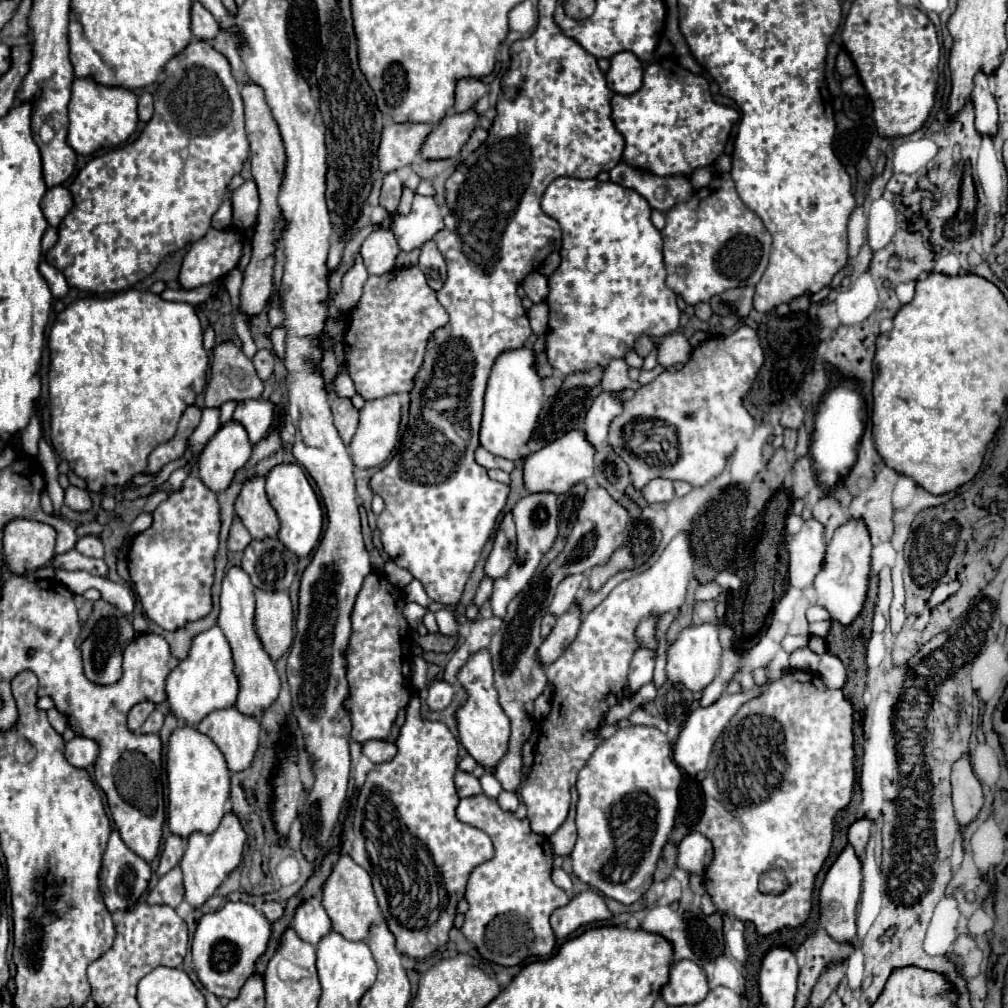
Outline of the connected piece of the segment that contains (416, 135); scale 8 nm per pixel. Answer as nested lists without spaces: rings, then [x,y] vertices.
[[[392,123],[386,125],[382,131],[382,141],[378,149],[380,159],[380,171],[388,173],[394,169],[400,169],[404,165],[410,165],[432,131],[434,125],[430,123]]]

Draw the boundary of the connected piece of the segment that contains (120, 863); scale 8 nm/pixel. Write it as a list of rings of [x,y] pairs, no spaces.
[[[112,831],[108,847],[104,851],[104,861],[102,861],[102,869],[100,869],[100,891],[104,895],[104,903],[108,907],[110,913],[114,911],[126,911],[130,907],[134,907],[140,899],[140,895],[148,889],[150,883],[150,865],[140,859],[140,855],[136,855],[132,849],[126,847],[126,843],[120,839],[118,831]]]

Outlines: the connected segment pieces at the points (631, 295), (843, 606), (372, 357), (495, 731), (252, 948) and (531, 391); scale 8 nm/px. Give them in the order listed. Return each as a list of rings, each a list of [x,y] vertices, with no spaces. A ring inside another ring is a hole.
[[[560,177],[556,181],[552,181],[548,185],[548,189],[544,191],[542,195],[542,209],[546,215],[554,217],[558,223],[560,223],[560,229],[562,229],[562,249],[560,249],[560,257],[562,257],[562,263],[560,267],[556,269],[556,275],[552,275],[548,279],[548,331],[546,331],[546,355],[548,355],[548,361],[550,365],[560,371],[562,375],[570,375],[570,373],[576,373],[576,371],[590,371],[594,367],[602,367],[606,369],[610,365],[612,359],[624,359],[628,351],[634,351],[634,345],[636,341],[642,337],[642,335],[652,335],[652,337],[664,337],[664,335],[670,335],[678,329],[678,323],[680,323],[680,309],[678,309],[678,303],[676,303],[676,295],[666,287],[666,269],[664,269],[664,263],[662,263],[662,235],[660,231],[652,225],[650,221],[650,205],[648,201],[638,193],[638,191],[632,191],[628,187],[622,187],[622,185],[616,185],[612,181],[598,181],[598,179],[572,179],[572,177]]]
[[[850,519],[848,523],[838,527],[832,541],[828,543],[826,565],[818,573],[814,587],[818,593],[818,605],[826,607],[830,611],[832,619],[840,621],[842,625],[852,623],[864,605],[868,577],[870,577],[870,569],[872,569],[870,549],[872,549],[872,545],[870,545],[868,529],[866,529],[864,521],[860,521],[860,519]]]
[[[418,265],[370,277],[360,301],[350,313],[348,331],[344,335],[348,375],[352,377],[358,395],[368,401],[412,391],[416,371],[420,371],[424,361],[426,343],[432,333],[446,323],[448,313],[438,303],[436,291],[428,287]]]
[[[488,651],[474,653],[458,673],[458,681],[468,693],[468,701],[456,713],[460,741],[466,747],[466,751],[476,759],[476,763],[482,765],[486,771],[498,767],[500,759],[504,757],[504,751],[508,751],[508,739],[510,739],[510,719],[506,717],[506,713],[498,703],[498,693],[494,689],[492,675],[494,673]]]
[[[228,901],[222,909],[206,913],[192,939],[192,967],[200,983],[216,997],[236,999],[242,985],[252,977],[258,957],[268,949],[272,923],[250,903]]]
[[[528,347],[504,351],[490,373],[486,397],[484,397],[484,417],[480,427],[480,445],[496,457],[508,461],[520,459],[520,449],[524,449],[534,431],[538,413],[542,409],[544,393],[542,379],[534,369],[534,353]]]

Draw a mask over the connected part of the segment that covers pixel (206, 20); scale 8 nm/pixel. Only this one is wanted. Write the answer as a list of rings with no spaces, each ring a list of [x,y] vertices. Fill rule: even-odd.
[[[192,3],[192,35],[198,39],[214,39],[218,35],[218,23],[212,19],[212,13],[206,7],[200,7],[200,3]]]

